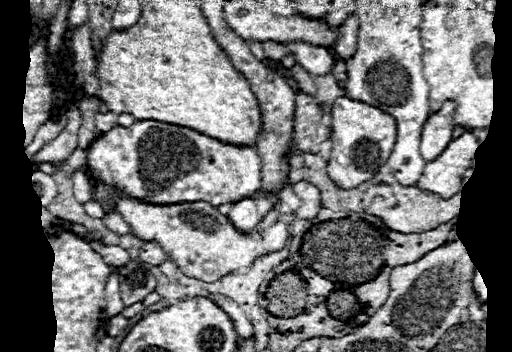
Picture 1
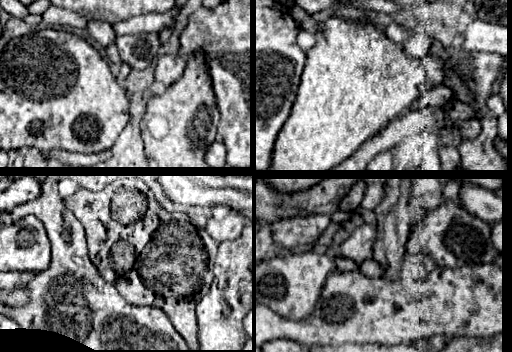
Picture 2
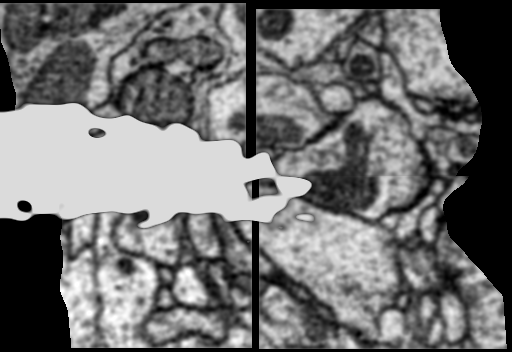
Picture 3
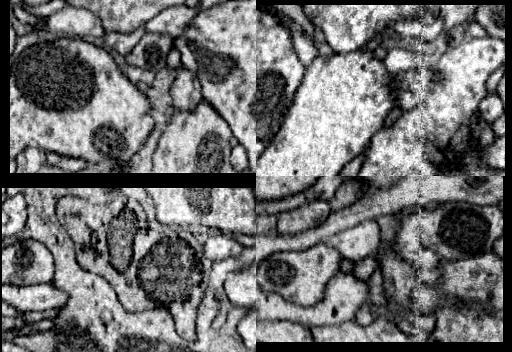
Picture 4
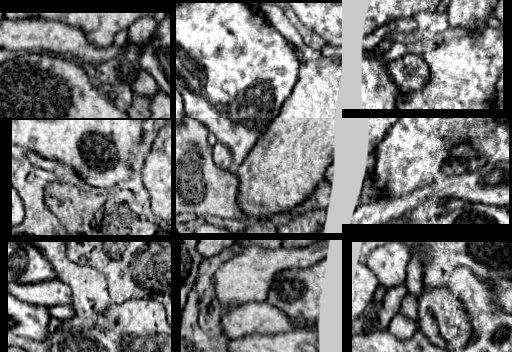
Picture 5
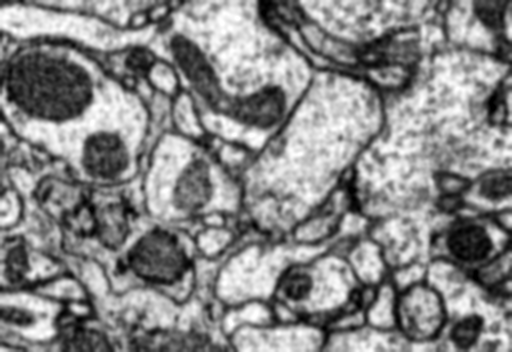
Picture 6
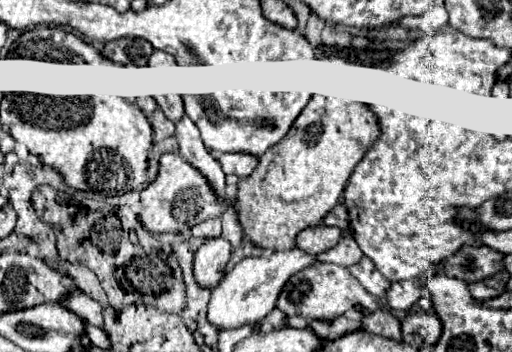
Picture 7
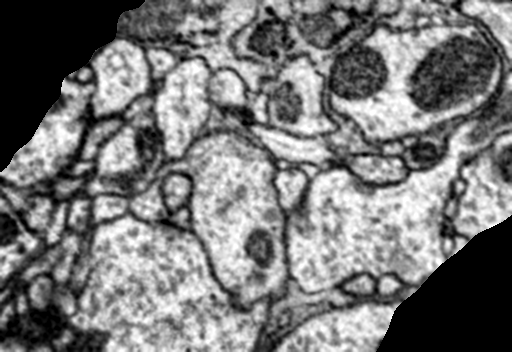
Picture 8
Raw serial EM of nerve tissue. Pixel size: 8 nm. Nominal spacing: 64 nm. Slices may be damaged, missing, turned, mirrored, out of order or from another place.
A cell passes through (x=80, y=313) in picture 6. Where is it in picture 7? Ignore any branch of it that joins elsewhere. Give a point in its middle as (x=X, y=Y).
(x=97, y=336)

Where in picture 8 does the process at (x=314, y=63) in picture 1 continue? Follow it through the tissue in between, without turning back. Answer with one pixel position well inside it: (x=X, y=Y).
(x=104, y=208)

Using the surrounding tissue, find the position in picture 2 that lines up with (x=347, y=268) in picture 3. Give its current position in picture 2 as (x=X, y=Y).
(x=352, y=87)

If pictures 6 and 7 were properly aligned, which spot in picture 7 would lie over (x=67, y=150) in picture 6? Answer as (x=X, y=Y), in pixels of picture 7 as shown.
(x=66, y=160)

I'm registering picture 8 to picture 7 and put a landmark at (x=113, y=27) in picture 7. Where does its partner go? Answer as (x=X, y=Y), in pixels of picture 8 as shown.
(x=453, y=152)

